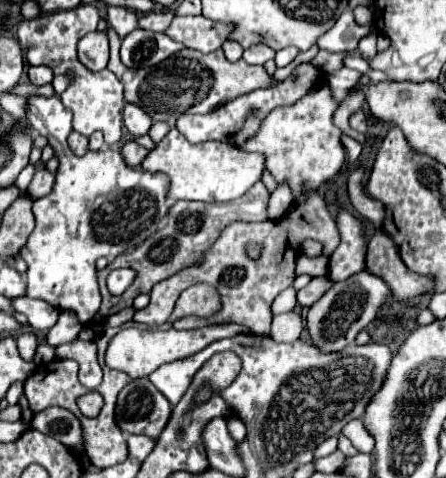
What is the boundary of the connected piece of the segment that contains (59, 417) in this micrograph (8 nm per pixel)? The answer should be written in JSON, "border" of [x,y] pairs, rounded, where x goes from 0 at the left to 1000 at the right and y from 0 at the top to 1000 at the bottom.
{"border":[[[114,851],[114,856],[87,860],[74,868],[70,893],[101,910],[114,910],[119,918],[137,923],[150,935],[177,935],[186,960],[195,964],[182,881],[159,860],[150,860],[141,851]]]}

